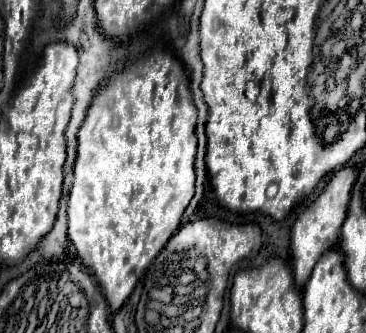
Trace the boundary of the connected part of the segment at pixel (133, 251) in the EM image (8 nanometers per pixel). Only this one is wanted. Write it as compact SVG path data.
M154 51L134 63L122 65L116 73L112 73L112 77L108 77L108 83L104 83L104 87L100 87L100 91L96 91L96 99L92 99L92 103L88 107L88 115L78 131L78 155L76 155L76 163L74 163L74 183L72 183L70 197L68 197L68 237L72 239L82 265L94 273L112 311L118 311L122 307L122 303L130 297L138 279L144 275L144 271L150 267L150 263L162 251L162 247L166 245L170 235L178 229L180 217L194 195L194 159L196 159L196 145L198 145L198 139L194 133L196 121L198 121L198 109L196 109L192 93L190 93L190 79L188 79L186 67L176 55L172 55L168 51Z

